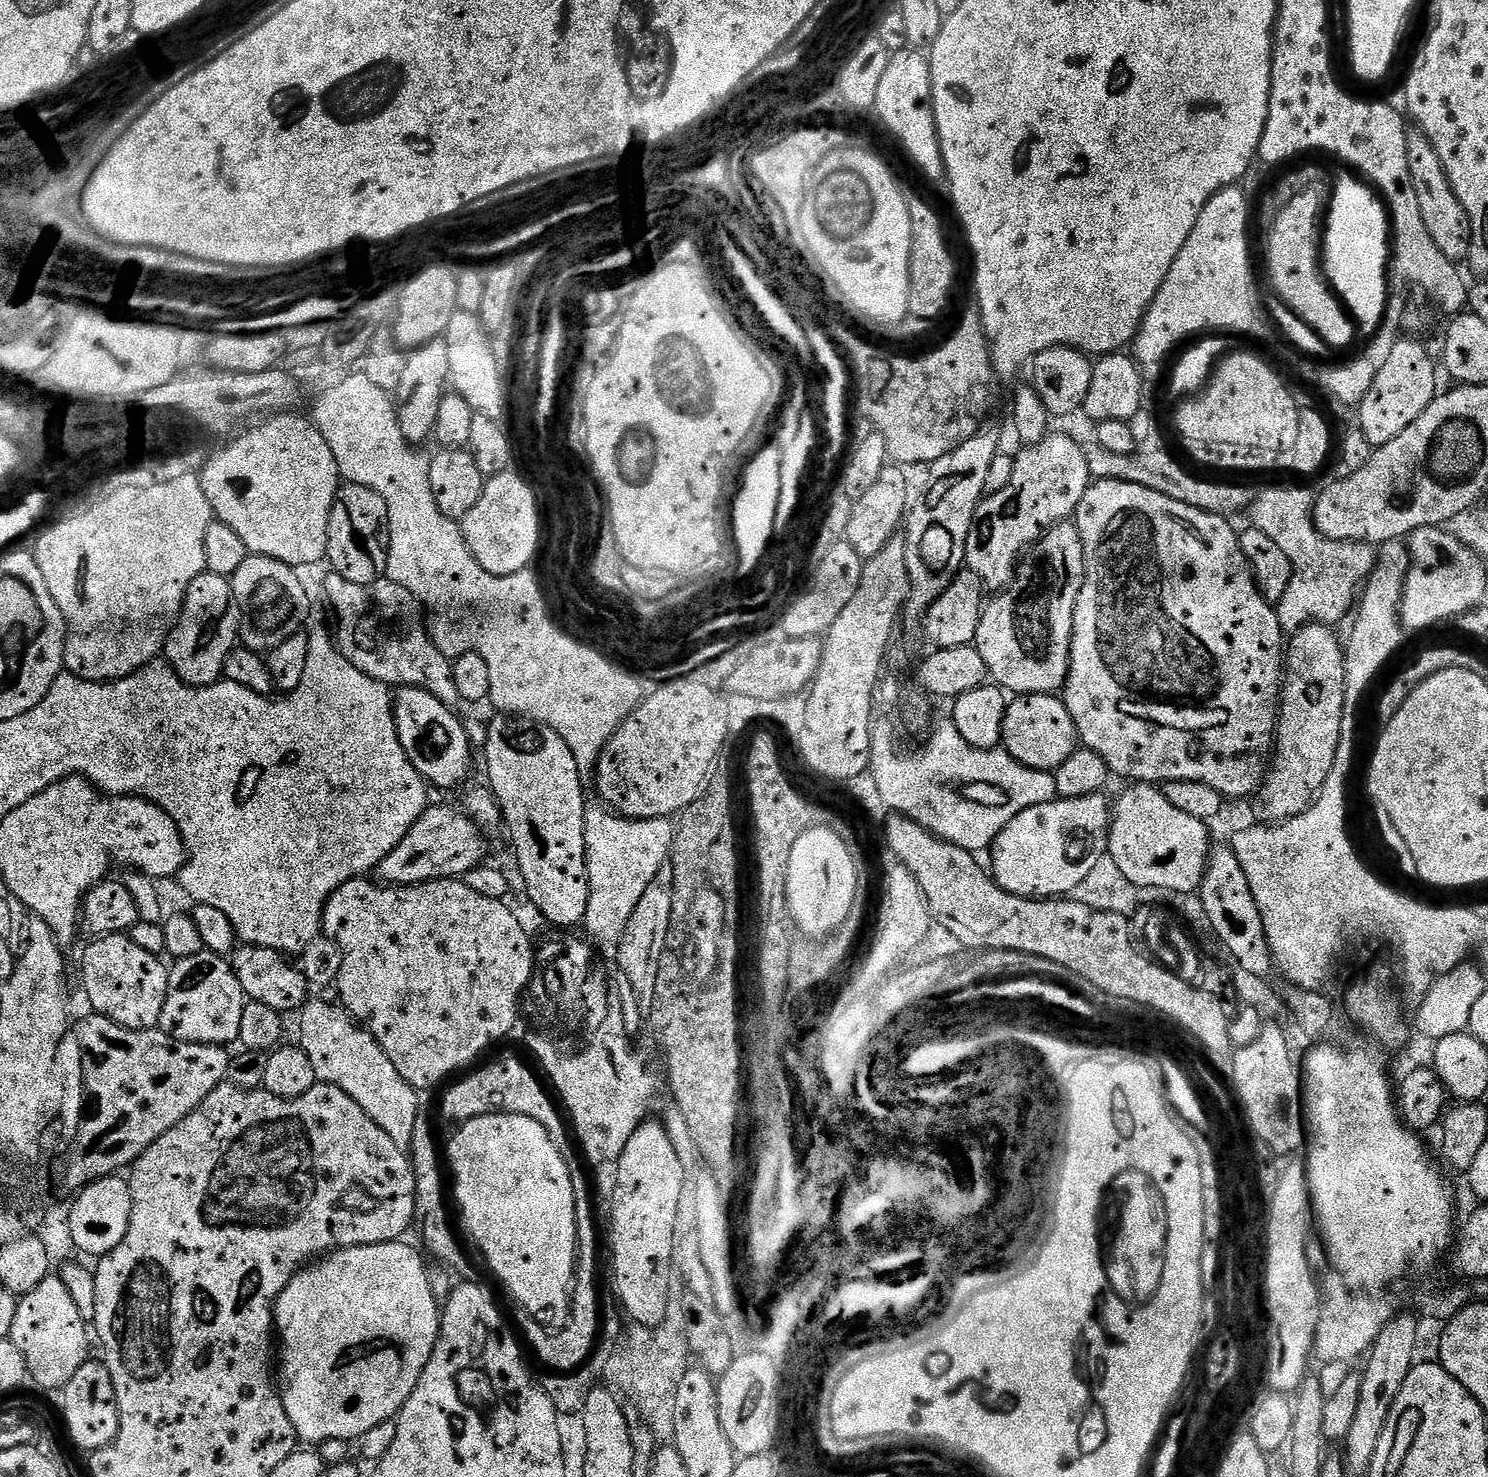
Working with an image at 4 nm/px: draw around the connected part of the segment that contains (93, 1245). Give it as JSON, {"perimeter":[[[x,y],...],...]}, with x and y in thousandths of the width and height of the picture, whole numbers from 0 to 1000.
{"perimeter":[[[76,795],[75,796],[68,796],[67,799],[62,800],[61,802],[56,802],[50,808],[51,813],[48,813],[46,819],[48,838],[50,838],[51,848],[57,848],[59,850],[67,852],[74,849],[85,838],[85,833],[87,833],[87,822],[89,821],[89,804],[86,802],[85,798],[83,796]]]}

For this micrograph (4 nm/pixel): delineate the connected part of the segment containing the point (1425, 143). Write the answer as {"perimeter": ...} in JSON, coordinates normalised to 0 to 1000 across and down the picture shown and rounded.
{"perimeter":[[[947,89],[945,105],[948,106],[948,121],[953,131],[953,137],[956,139],[956,148],[958,150],[958,156],[961,156],[961,161],[964,161],[966,169],[969,169],[972,175],[979,177],[986,177],[989,156],[988,150],[985,148],[985,142],[983,142],[983,137],[980,137],[974,126],[969,110],[965,102],[962,101],[962,97],[957,93],[956,89]]]}

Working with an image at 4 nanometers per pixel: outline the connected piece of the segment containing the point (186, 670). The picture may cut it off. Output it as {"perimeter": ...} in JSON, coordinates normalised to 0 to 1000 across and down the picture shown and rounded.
{"perimeter":[[[138,386],[128,394],[121,417],[110,436],[110,443],[123,463],[138,466],[150,458],[152,445],[160,438],[162,431],[163,415],[155,392]]]}

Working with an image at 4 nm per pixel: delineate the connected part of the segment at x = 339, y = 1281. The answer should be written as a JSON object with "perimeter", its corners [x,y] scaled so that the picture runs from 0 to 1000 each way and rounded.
{"perimeter":[[[263,840],[259,842],[247,842],[240,845],[230,845],[208,855],[200,861],[199,865],[194,869],[192,873],[185,879],[184,899],[187,903],[187,929],[191,931],[190,947],[192,952],[192,957],[195,957],[195,963],[198,963],[200,973],[205,978],[214,979],[222,974],[230,974],[235,976],[241,976],[246,968],[260,961],[265,961],[269,958],[270,952],[276,944],[278,944],[278,938],[281,938],[281,933],[284,933],[284,928],[286,928],[286,922],[289,922],[289,917],[292,917],[292,911],[296,903],[296,884],[292,879],[288,867],[288,856],[276,843],[269,840]]]}

